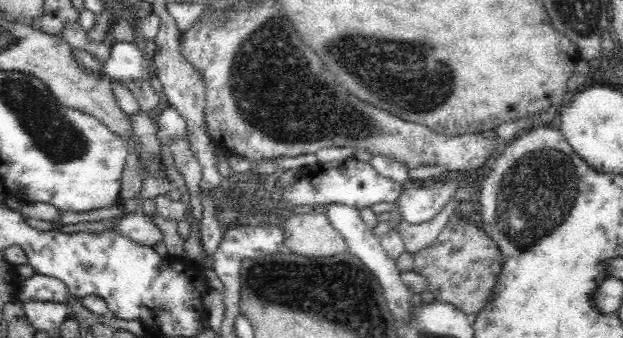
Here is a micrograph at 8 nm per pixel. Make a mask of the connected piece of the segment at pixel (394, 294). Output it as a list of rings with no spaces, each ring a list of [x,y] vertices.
[[[327,204],[321,205],[319,208],[313,207],[312,209],[296,209],[296,213],[302,212],[312,212],[319,211],[321,214],[329,220],[331,227],[335,229],[347,245],[347,248],[353,256],[357,256],[361,262],[375,275],[377,281],[384,292],[386,302],[388,303],[388,309],[392,312],[392,315],[398,322],[403,322],[403,320],[409,320],[411,318],[411,308],[416,302],[416,298],[409,292],[409,289],[405,287],[405,284],[401,282],[399,276],[399,270],[395,267],[395,261],[385,252],[385,249],[380,243],[380,239],[373,234],[370,227],[363,223],[360,213],[351,206],[344,206],[339,204]]]

